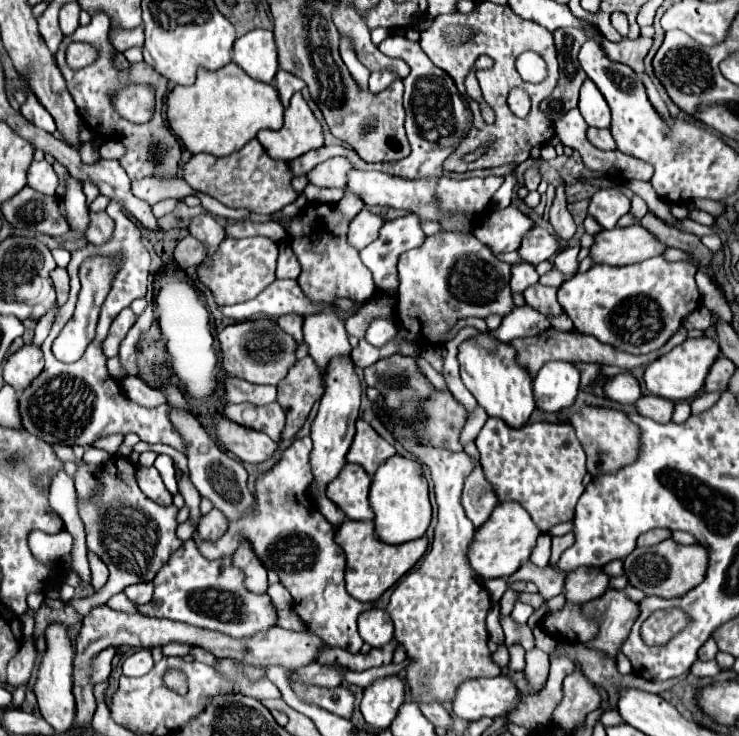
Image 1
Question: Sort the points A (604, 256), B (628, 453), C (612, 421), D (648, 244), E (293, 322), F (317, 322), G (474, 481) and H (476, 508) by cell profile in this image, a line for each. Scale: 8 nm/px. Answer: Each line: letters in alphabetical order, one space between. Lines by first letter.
A D
B C
E
F
G H

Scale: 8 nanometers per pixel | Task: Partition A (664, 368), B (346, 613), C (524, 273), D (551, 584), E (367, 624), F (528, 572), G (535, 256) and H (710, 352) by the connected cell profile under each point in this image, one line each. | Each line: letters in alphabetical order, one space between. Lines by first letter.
A H
B
C
D F
E
G

